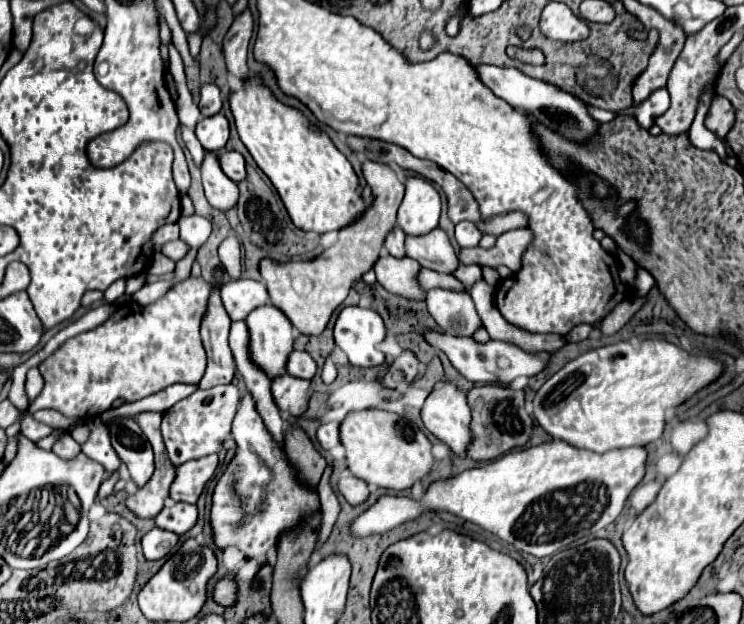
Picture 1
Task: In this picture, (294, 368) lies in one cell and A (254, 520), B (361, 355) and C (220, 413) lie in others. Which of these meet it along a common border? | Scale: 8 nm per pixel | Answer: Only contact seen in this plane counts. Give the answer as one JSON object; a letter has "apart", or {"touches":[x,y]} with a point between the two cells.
{"A":"apart","B":"apart","C":"apart"}

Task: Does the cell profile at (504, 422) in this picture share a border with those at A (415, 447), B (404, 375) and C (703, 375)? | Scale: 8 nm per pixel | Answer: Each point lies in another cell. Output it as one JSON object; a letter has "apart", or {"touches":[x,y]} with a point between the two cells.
{"A":"apart","B":"apart","C":{"touches":[531,415]}}

